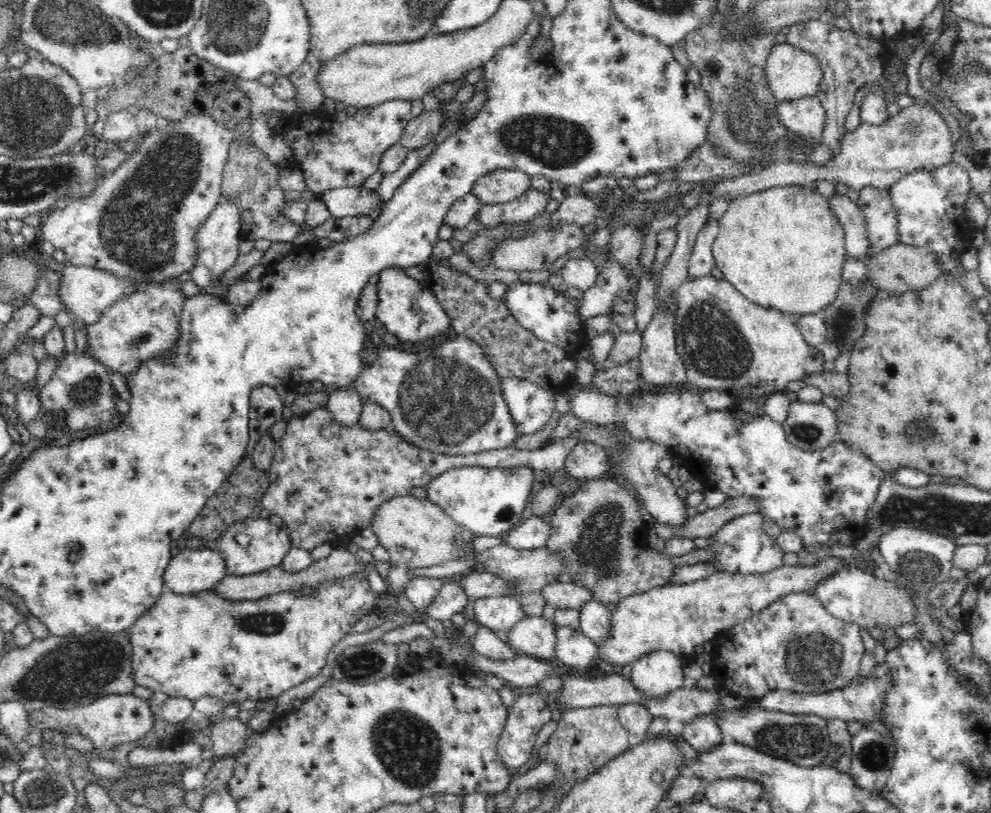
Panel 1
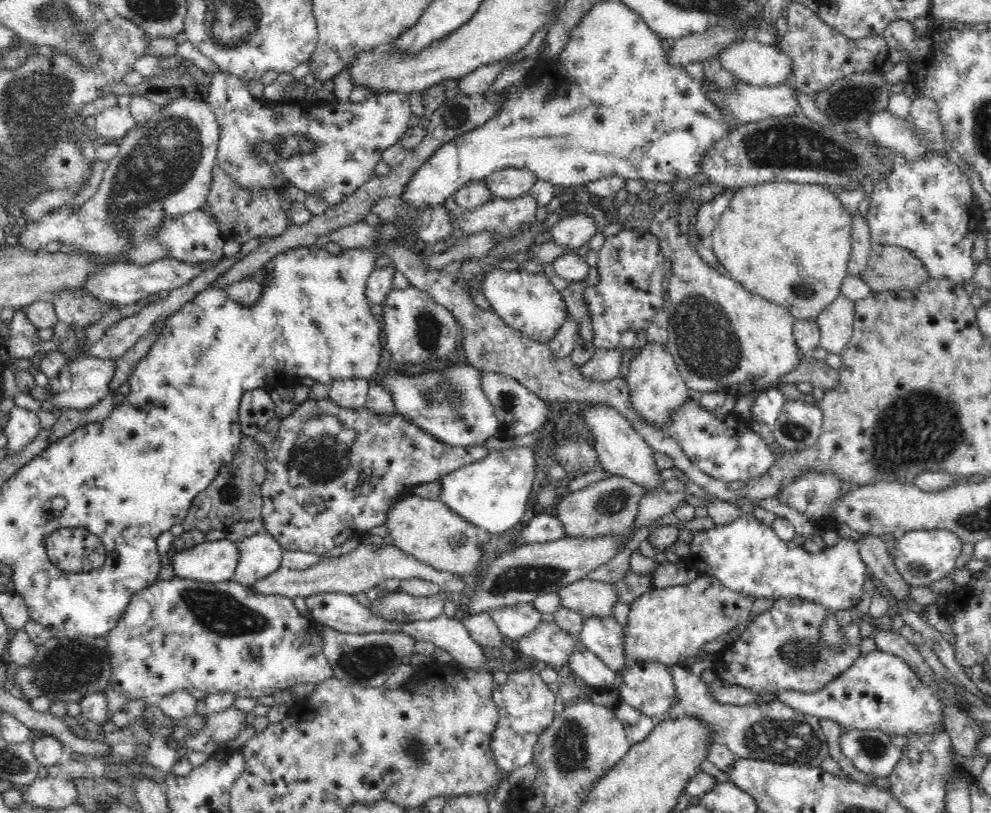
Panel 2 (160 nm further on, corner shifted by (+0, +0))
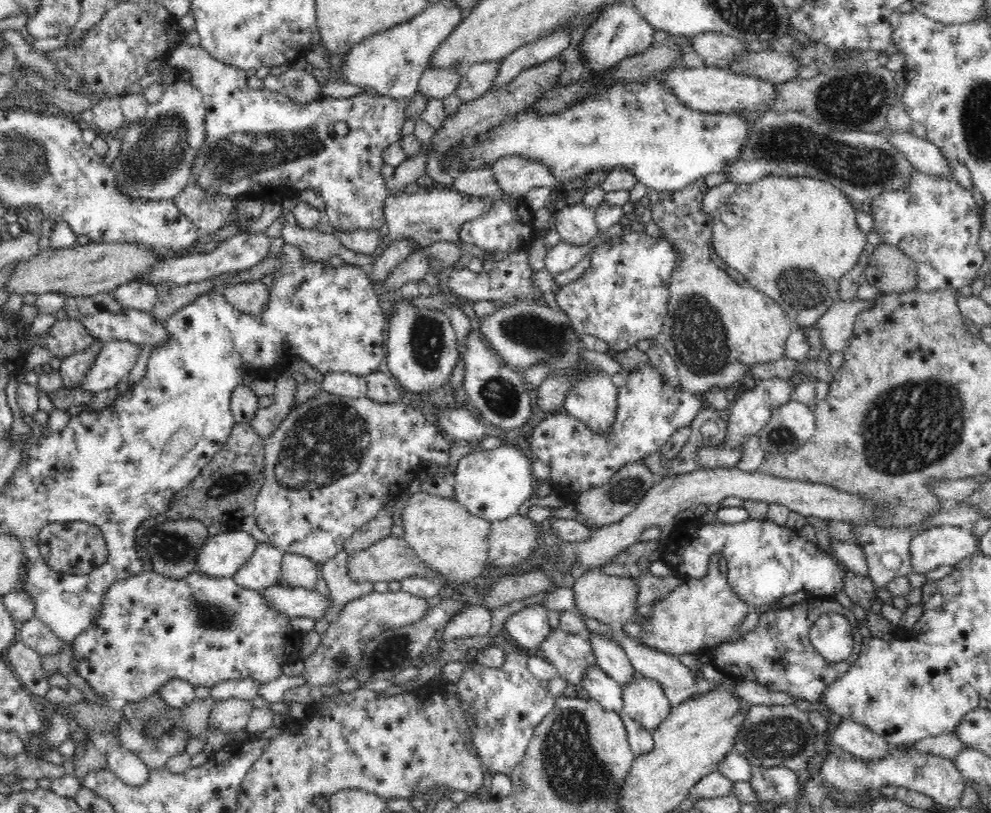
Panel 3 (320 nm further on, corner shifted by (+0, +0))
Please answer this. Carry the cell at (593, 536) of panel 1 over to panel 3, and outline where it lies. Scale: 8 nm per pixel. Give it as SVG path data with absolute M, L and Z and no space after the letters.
M634 461L625 464L604 486L598 486L582 492L578 498L574 498L574 508L590 524L589 530L594 528L606 527L621 522L625 516L628 516L642 502L646 492L658 482L656 475L648 469L642 461Z

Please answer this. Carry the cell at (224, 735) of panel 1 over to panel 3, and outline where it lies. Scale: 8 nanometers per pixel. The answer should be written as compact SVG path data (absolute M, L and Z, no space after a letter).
M242 698L216 701L212 707L212 712L210 712L210 726L222 730L225 734L234 734L240 730L246 730L254 709L252 701Z

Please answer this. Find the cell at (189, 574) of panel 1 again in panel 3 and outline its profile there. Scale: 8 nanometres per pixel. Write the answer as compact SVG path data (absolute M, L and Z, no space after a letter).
M237 529L208 537L196 558L196 571L211 577L233 577L256 550L256 539Z

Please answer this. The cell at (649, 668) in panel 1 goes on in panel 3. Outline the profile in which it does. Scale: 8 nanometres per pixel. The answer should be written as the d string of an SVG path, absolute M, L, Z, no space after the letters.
M634 678L622 688L623 712L650 733L654 733L672 709L659 682L653 678Z

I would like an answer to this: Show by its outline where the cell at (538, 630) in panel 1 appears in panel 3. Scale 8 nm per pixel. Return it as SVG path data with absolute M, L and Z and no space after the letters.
M553 629L544 642L540 644L540 650L544 653L544 658L557 669L557 676L566 680L569 686L580 685L582 676L588 672L588 668L597 666L596 655L592 651L590 639L583 635L566 633L559 629Z

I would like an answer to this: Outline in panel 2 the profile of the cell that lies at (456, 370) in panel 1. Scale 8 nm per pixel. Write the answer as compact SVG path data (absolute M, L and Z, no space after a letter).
M464 363L448 367L446 370L422 372L419 376L407 376L401 374L400 369L390 369L381 380L378 378L378 385L389 392L396 413L426 430L426 433L430 433L430 436L438 441L450 446L484 446L488 438L498 436L500 426L493 404L490 404L482 389L482 375L480 369Z

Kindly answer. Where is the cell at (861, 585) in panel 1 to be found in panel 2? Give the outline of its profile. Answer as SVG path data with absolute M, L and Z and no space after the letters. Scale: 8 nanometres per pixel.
M744 512L741 518L728 525L716 525L712 529L694 533L693 540L689 544L689 553L682 558L690 570L696 570L700 575L712 575L720 579L720 582L746 596L755 598L780 598L800 597L806 600L826 606L830 613L839 610L854 610L862 596L863 584L867 574L867 566L862 560L858 550L856 539L841 539L838 544L826 547L819 553L805 550L803 545L793 541L784 541L776 531L763 523L760 523L754 513Z

